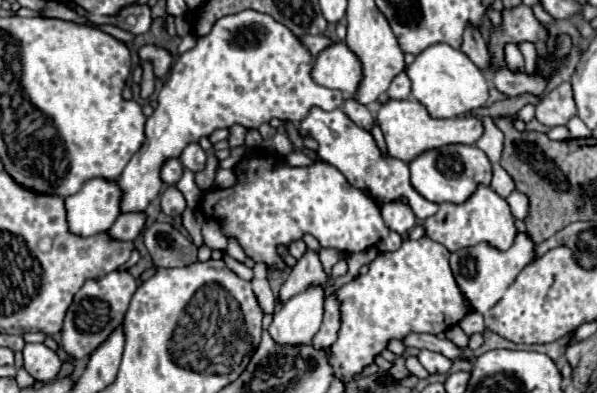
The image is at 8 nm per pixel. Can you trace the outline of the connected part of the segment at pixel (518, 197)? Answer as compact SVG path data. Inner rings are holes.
M514 189L508 195L508 205L510 205L510 211L516 219L526 219L526 215L528 215L528 197L524 193Z

